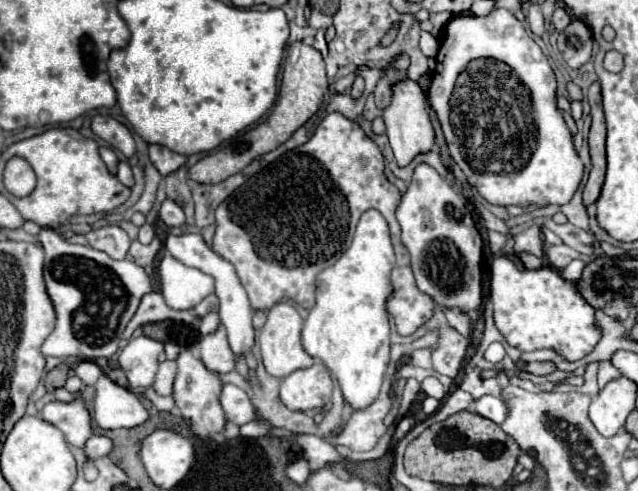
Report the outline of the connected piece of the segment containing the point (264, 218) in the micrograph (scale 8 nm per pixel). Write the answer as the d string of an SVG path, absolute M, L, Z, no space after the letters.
M333 112L319 122L309 142L277 158L273 164L269 164L267 168L251 176L243 188L239 186L225 202L221 202L221 206L215 210L217 226L213 238L213 250L217 250L217 254L221 254L225 260L233 262L241 278L241 284L247 290L253 310L269 310L273 304L281 300L293 300L301 304L303 308L311 310L315 304L317 274L339 260L339 256L349 248L349 242L353 238L353 228L357 226L359 216L365 210L375 208L383 214L383 218L389 224L395 256L399 258L399 264L391 272L393 292L387 300L387 312L393 316L397 330L403 336L413 334L421 324L425 324L425 318L433 314L435 306L431 298L425 298L425 294L417 290L417 284L409 266L409 252L405 250L399 238L401 230L395 220L395 210L401 200L401 194L385 178L383 170L385 170L385 160L377 144L365 136L365 132L361 130L357 122L351 122L343 114Z

